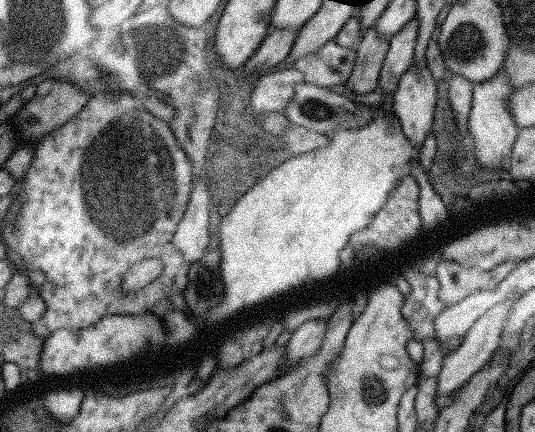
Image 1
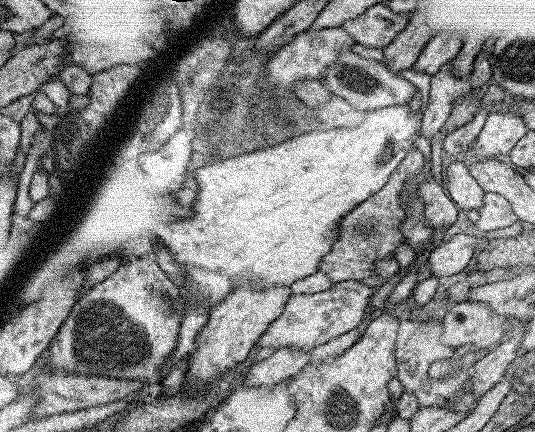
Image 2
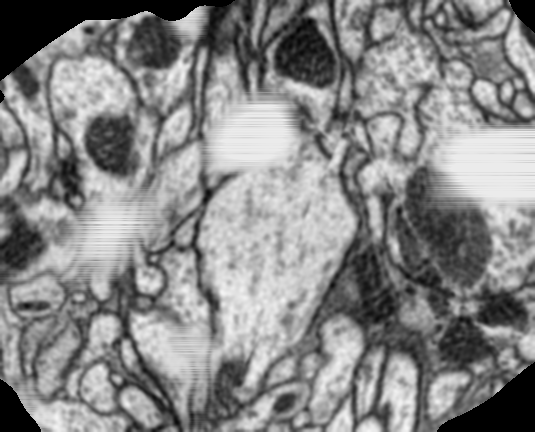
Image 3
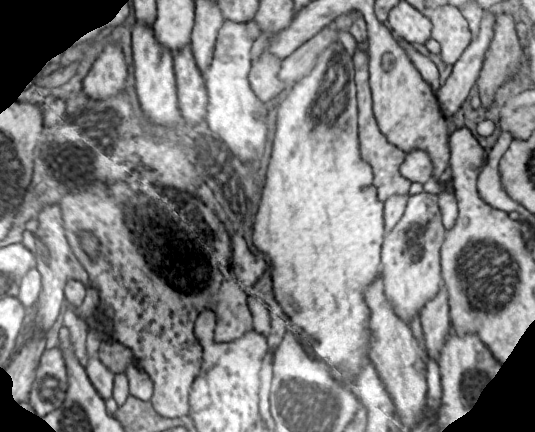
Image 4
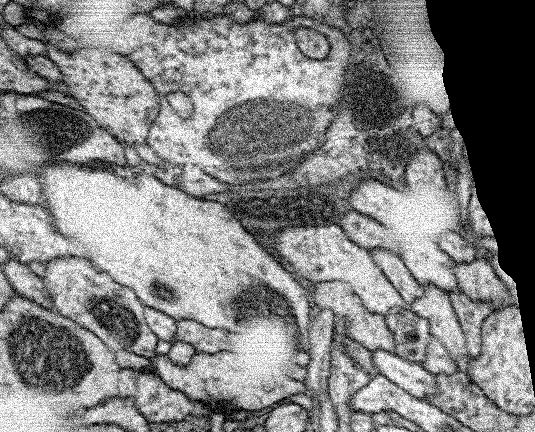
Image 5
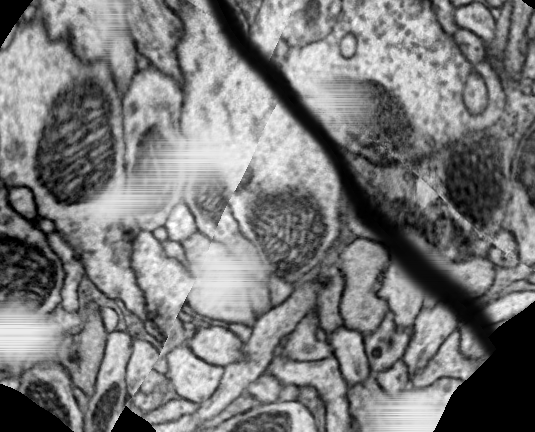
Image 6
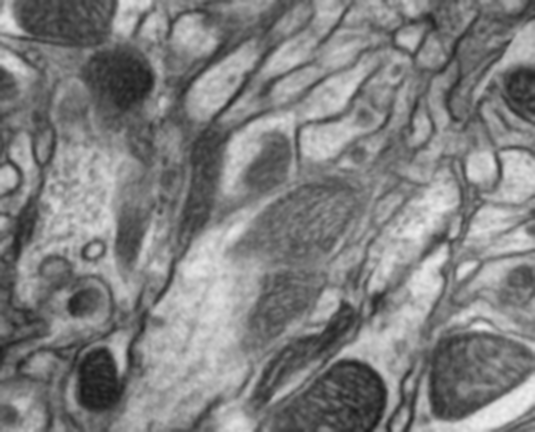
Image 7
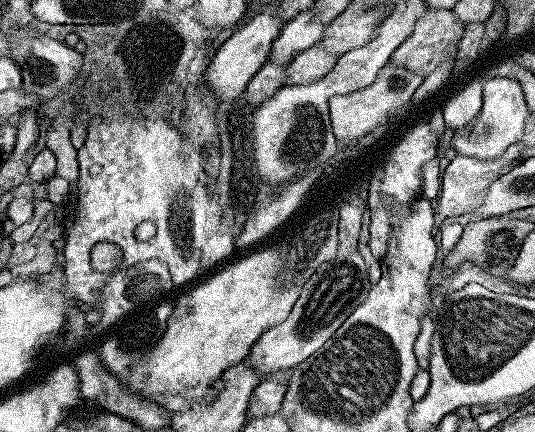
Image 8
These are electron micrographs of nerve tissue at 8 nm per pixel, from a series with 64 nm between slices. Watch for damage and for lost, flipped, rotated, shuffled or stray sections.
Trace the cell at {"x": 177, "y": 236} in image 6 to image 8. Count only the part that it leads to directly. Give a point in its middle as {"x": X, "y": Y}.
{"x": 351, "y": 218}

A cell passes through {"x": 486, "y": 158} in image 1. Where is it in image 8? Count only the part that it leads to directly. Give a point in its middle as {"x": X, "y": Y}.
{"x": 501, "y": 122}

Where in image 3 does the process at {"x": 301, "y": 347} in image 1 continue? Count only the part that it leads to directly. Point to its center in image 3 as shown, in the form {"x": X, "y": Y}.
{"x": 174, "y": 128}

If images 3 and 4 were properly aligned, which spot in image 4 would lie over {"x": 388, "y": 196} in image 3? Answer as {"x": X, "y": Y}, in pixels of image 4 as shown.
{"x": 224, "y": 256}

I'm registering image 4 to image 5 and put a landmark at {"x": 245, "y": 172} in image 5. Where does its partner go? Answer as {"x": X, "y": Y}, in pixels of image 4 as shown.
{"x": 218, "y": 242}

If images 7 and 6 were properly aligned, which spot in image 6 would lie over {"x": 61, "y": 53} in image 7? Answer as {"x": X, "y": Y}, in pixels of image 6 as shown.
{"x": 521, "y": 119}

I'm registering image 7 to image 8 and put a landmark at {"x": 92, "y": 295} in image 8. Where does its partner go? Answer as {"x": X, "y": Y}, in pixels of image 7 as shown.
{"x": 40, "y": 307}

